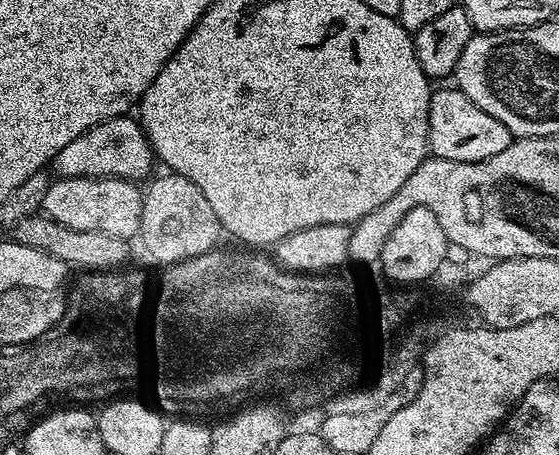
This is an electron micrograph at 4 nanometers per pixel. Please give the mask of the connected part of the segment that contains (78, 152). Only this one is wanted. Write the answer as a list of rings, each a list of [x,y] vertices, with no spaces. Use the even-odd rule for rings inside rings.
[[[127,115],[108,119],[92,127],[86,135],[79,135],[59,151],[54,160],[54,168],[61,178],[90,176],[141,181],[140,179],[147,180],[153,174],[152,163],[154,164],[152,146],[148,144],[144,128],[133,116]]]

